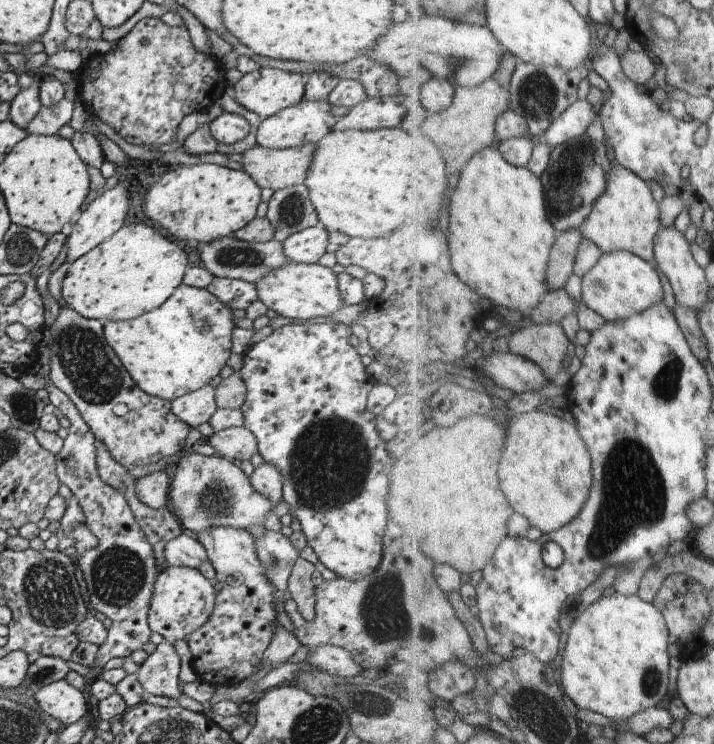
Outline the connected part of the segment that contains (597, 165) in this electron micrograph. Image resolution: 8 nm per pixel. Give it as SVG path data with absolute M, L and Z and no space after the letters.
M590 134L574 138L555 148L550 168L541 178L547 187L547 206L550 219L561 232L566 233L570 229L581 228L588 221L591 213L595 210L594 202L597 202L609 190L608 174L613 170L614 158L609 144L606 141L592 140Z

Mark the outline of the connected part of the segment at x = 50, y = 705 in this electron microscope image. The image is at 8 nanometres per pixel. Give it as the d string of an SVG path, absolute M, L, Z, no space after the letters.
M65 679L40 688L33 695L40 708L65 727L87 717L87 698Z

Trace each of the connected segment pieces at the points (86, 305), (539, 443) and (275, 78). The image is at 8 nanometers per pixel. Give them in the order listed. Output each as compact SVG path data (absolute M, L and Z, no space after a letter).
M146 224L124 226L117 234L98 244L68 266L62 286L64 304L78 312L80 316L100 322L136 319L160 307L174 293L174 290L183 284L189 258L178 244L162 236L152 226L146 226Z
M536 410L530 413L523 413L522 415L514 415L510 419L510 444L508 444L508 450L506 450L506 456L502 460L502 488L504 488L504 493L507 494L508 498L512 498L512 505L522 514L526 516L534 527L538 527L544 534L552 533L560 528L567 526L572 520L579 518L584 511L584 508L588 505L588 500L590 500L593 487L596 483L595 478L595 463L593 460L593 455L591 448L588 447L586 440L583 438L581 431L576 426L576 422L570 418L567 413L560 414L559 411L549 411Z
M262 67L260 70L244 74L236 85L229 87L238 104L260 117L272 117L286 108L295 106L305 99L306 77L300 74Z

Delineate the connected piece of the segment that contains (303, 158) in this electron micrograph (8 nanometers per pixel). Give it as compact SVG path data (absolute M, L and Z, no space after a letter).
M305 143L302 147L273 150L256 144L246 151L241 163L260 189L284 189L304 185L318 144Z

